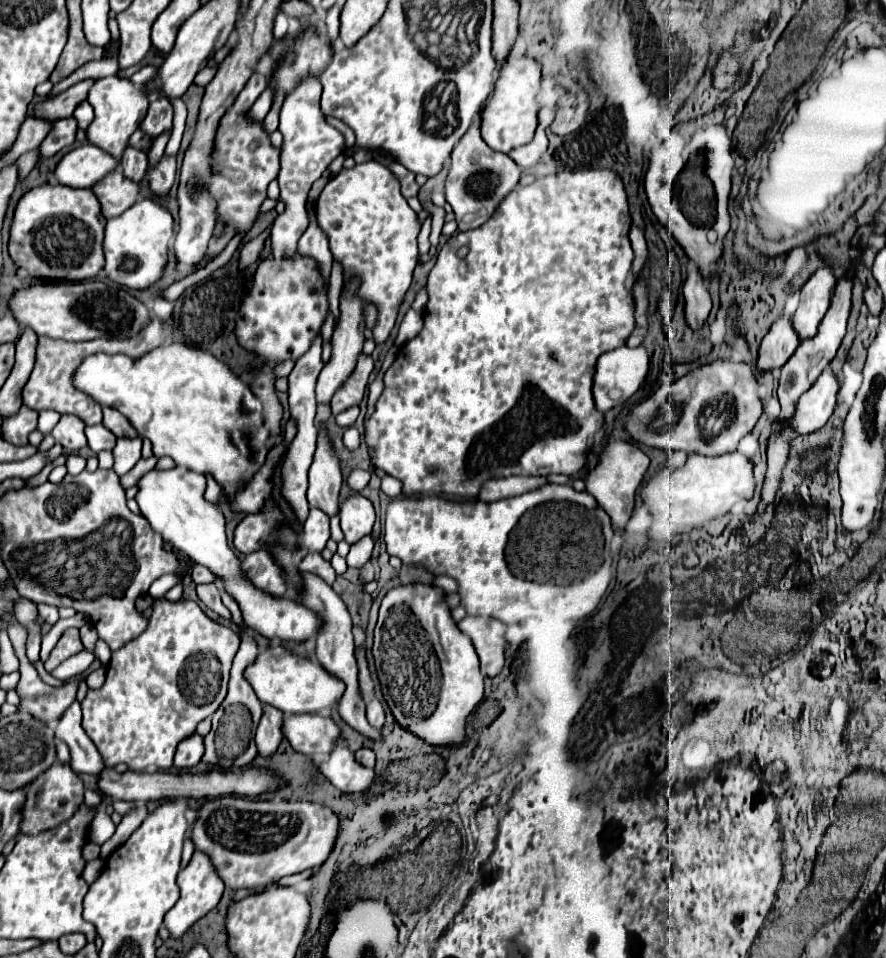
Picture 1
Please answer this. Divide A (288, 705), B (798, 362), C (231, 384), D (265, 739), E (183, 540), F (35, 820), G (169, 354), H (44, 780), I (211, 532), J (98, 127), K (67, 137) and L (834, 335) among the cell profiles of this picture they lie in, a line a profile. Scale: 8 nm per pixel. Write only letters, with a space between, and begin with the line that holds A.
A
B L
C G
D
E I
F H
J
K

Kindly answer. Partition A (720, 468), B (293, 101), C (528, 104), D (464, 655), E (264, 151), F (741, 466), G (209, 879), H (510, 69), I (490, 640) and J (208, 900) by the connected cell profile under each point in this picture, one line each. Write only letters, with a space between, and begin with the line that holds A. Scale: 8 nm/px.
A F
B
C H
D
E
G J
I

